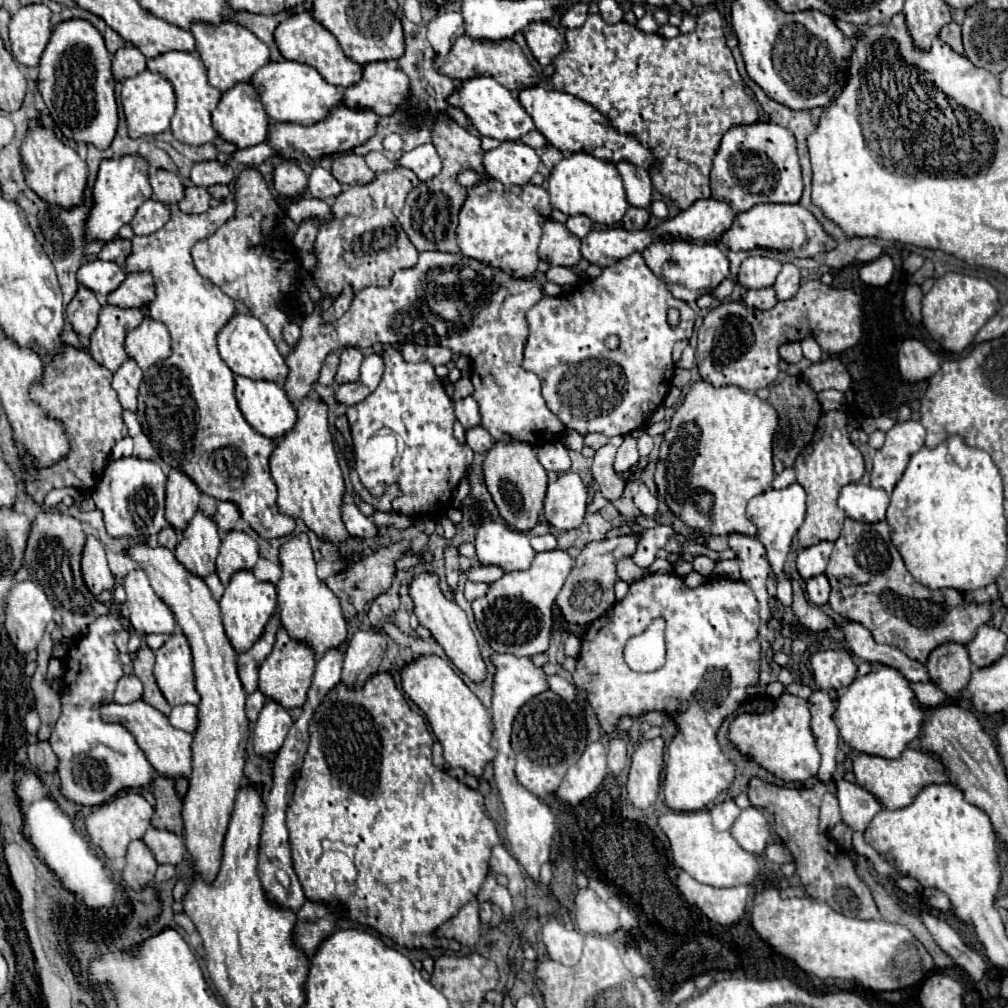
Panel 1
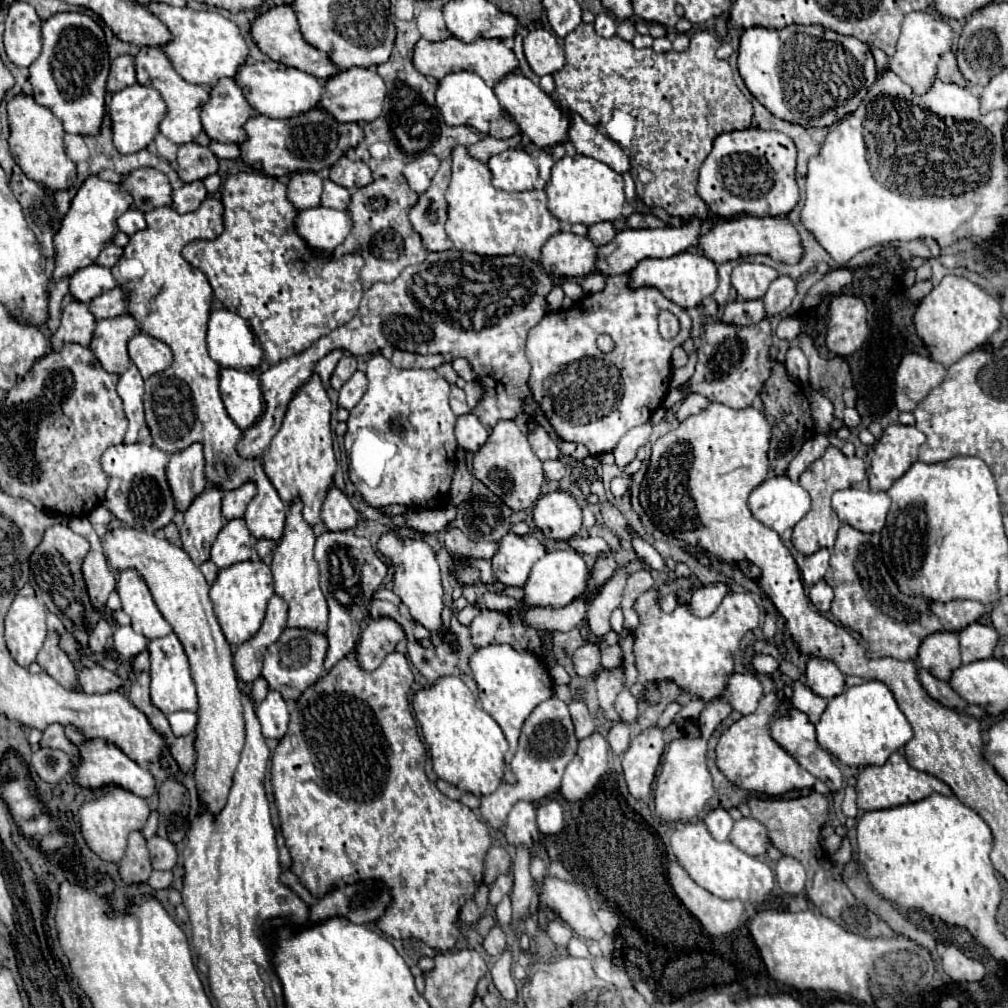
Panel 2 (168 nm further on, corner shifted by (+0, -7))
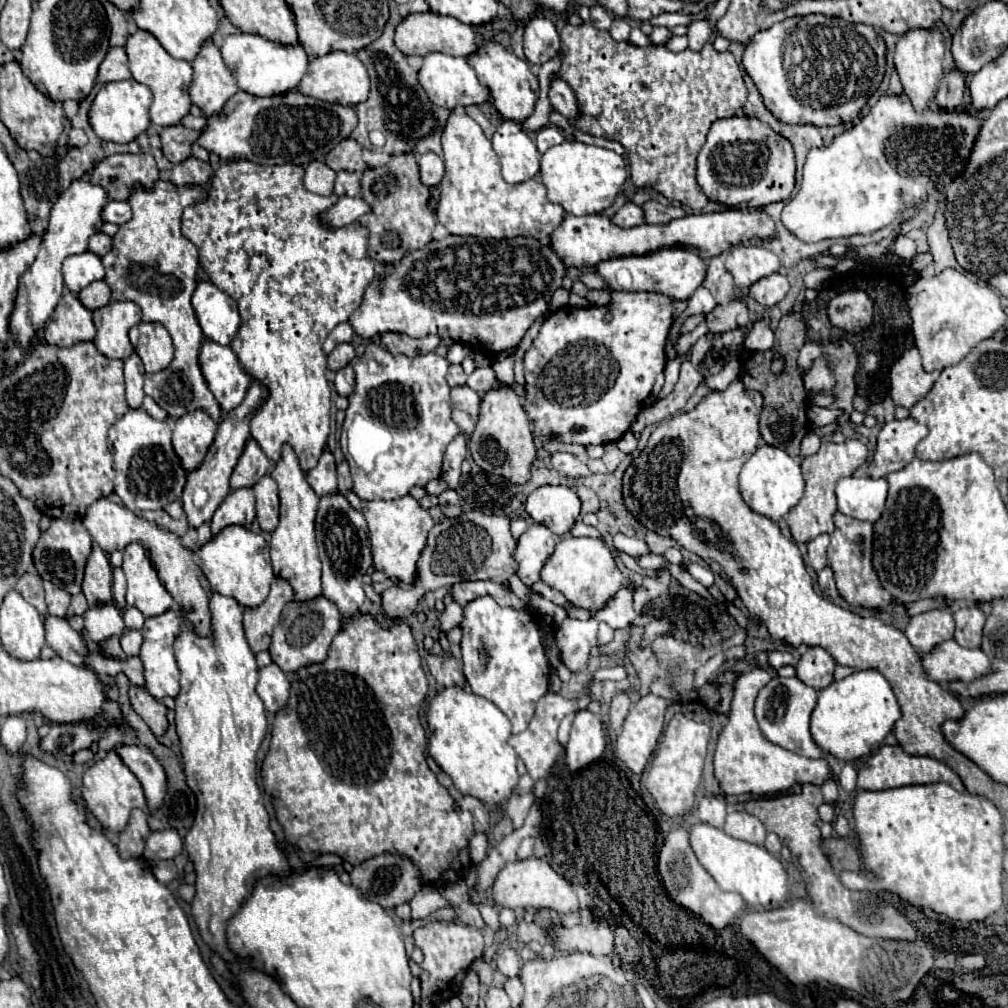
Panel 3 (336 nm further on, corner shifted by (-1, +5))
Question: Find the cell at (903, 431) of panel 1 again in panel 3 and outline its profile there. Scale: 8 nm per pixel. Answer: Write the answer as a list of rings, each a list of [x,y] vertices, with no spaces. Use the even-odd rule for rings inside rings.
[[[913,418],[887,422],[879,436],[873,462],[869,464],[871,478],[883,478],[889,472],[905,468],[915,458],[915,446],[927,436],[927,426]]]

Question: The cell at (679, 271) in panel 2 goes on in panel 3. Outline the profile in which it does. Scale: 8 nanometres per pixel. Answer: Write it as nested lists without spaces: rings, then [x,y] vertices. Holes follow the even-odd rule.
[[[661,248],[647,256],[629,256],[629,258],[613,258],[597,264],[599,276],[607,282],[613,290],[625,290],[625,292],[657,292],[663,296],[669,296],[671,300],[689,300],[697,286],[703,284],[707,264],[701,260],[693,250],[689,248]],[[625,270],[629,274],[629,282],[617,282],[617,274]]]

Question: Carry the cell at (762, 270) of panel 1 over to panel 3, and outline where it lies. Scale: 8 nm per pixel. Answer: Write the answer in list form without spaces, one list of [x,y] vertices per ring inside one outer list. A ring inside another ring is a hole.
[[[735,248],[729,252],[725,268],[735,276],[735,284],[739,288],[749,288],[759,278],[775,274],[779,270],[779,258],[765,248]]]

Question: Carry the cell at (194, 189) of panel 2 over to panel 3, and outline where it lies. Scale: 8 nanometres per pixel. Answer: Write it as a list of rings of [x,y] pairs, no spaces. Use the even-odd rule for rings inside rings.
[[[189,156],[187,160],[179,162],[173,166],[173,174],[171,174],[171,182],[177,186],[185,186],[185,184],[205,184],[211,176],[211,164],[197,160],[195,156]]]

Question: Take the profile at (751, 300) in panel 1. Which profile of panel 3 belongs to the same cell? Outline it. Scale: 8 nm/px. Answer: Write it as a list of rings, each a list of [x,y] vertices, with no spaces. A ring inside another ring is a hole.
[[[731,300],[725,306],[715,306],[713,312],[709,312],[705,318],[711,332],[723,334],[723,332],[741,328],[749,322],[747,304],[743,300]]]

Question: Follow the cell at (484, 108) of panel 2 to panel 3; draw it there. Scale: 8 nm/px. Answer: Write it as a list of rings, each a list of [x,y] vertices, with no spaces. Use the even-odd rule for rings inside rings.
[[[431,52],[423,56],[423,64],[417,72],[419,86],[427,92],[429,100],[437,106],[443,106],[447,110],[453,110],[457,106],[471,106],[471,104],[481,104],[489,100],[489,90],[477,80],[475,70],[469,66],[467,58],[455,58],[449,54],[441,52]]]

